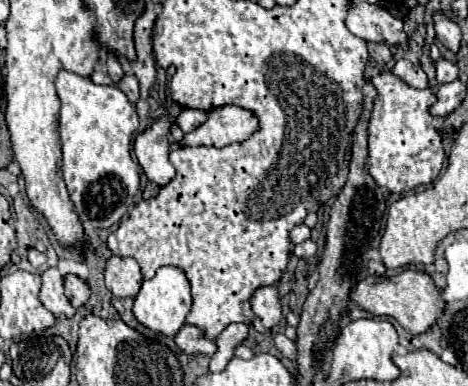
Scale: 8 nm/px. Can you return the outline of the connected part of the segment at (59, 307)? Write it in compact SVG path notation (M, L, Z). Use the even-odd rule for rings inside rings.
M49 268L41 274L43 278L43 286L41 286L41 302L43 306L55 314L57 320L67 320L67 318L73 318L75 314L75 308L71 306L69 298L65 296L65 282L63 282L63 276L59 274L57 268Z

